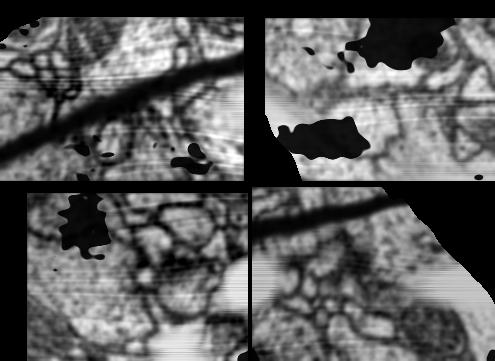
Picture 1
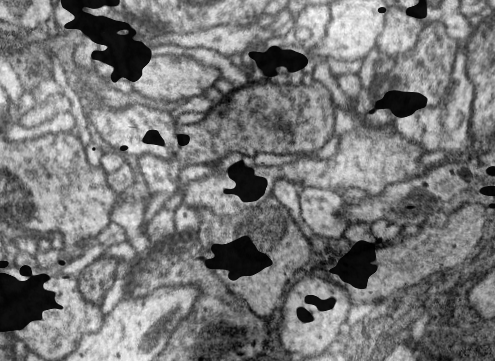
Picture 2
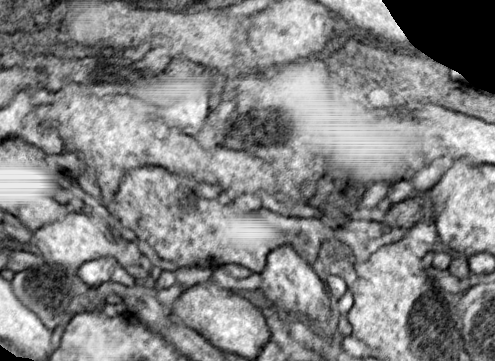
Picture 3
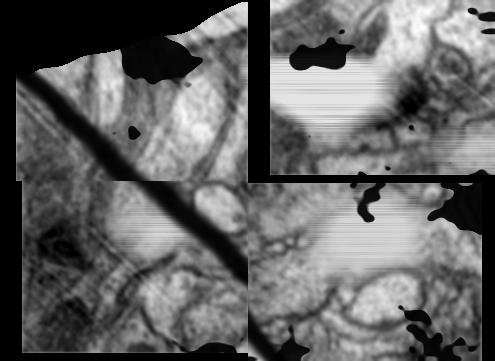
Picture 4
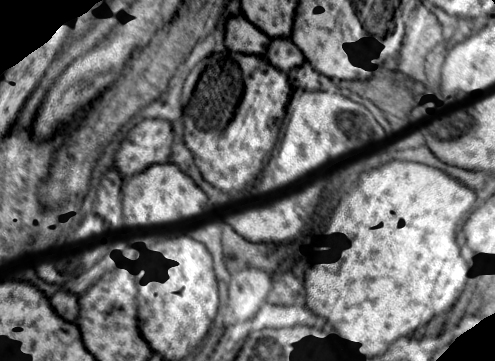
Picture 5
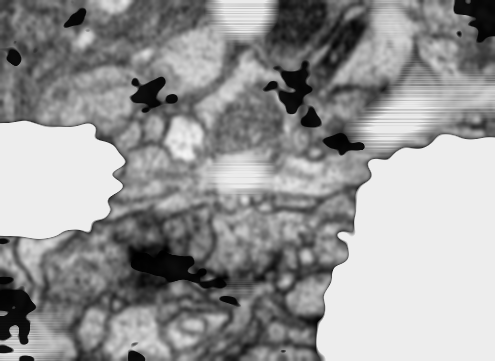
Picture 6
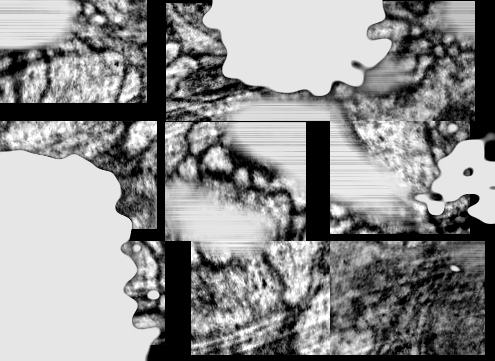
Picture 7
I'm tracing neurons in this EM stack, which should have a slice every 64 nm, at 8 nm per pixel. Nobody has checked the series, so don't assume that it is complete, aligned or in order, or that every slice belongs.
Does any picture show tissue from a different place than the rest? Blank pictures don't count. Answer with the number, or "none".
5

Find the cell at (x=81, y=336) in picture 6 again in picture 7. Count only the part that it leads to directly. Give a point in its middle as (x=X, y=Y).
(x=209, y=130)

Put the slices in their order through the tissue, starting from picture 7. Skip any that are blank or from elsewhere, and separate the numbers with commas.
7, 1, 3, 2, 4, 6

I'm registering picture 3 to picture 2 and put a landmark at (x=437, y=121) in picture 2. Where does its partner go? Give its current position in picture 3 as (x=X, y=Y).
(x=23, y=123)

